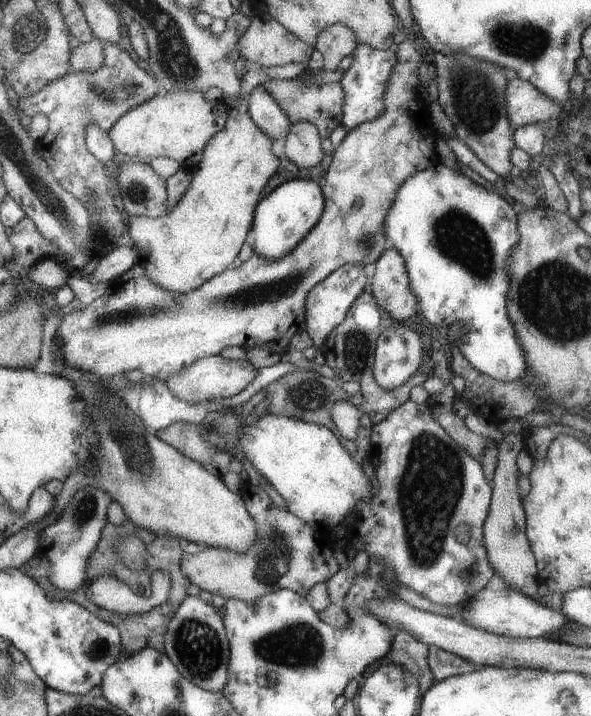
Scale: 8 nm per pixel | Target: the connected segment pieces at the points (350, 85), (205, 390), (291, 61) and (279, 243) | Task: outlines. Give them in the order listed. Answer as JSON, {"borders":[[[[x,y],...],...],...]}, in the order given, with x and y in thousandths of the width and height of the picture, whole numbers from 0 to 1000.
{"borders":[[[[606,60],[596,73],[596,81],[594,92],[574,113],[584,127],[584,175],[594,180],[646,159],[651,152],[651,126],[658,120],[665,92],[672,91],[668,73],[643,70],[616,60]]],[[[362,496],[335,501],[325,513],[305,518],[299,524],[289,525],[277,534],[308,559],[321,564],[335,564],[355,557],[377,557],[401,552],[435,528],[438,520],[440,517],[433,515],[418,500],[393,503],[379,500],[376,496]]],[[[457,21],[426,22],[425,36],[409,49],[403,68],[408,78],[440,92],[481,92],[496,95],[503,89],[521,87],[533,64],[513,57],[504,49],[491,45],[475,29]]],[[[501,249],[474,257],[435,285],[430,295],[425,320],[431,327],[431,353],[464,365],[477,362],[536,316],[548,293],[550,270],[538,254]]]]}

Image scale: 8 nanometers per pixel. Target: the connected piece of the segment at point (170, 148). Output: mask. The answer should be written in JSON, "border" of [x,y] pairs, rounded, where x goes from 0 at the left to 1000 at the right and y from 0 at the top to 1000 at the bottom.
{"border":[[[271,128],[257,138],[206,161],[183,183],[203,219],[288,219],[330,239],[342,223],[349,200],[379,179],[387,148],[377,140],[352,142],[340,128]]]}

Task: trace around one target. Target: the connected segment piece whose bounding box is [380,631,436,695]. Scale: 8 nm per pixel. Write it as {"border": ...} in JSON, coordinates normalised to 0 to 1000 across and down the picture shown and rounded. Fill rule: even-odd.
{"border":[[[673,881],[667,890],[665,908],[643,922],[643,927],[677,929],[692,936],[709,953],[709,966],[717,969],[734,954],[736,944],[724,927],[726,902],[711,897],[692,883]]]}

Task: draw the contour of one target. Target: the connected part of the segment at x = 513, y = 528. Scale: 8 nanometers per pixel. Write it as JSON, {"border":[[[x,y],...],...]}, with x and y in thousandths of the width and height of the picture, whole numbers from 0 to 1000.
{"border":[[[887,605],[853,606],[843,617],[843,644],[834,666],[834,693],[827,707],[827,723],[817,732],[821,763],[829,788],[836,799],[849,804],[858,821],[880,823],[888,831],[910,835],[909,821],[914,818],[914,795],[902,772],[892,740],[887,711],[876,693],[876,651],[873,637],[888,626]]]}

